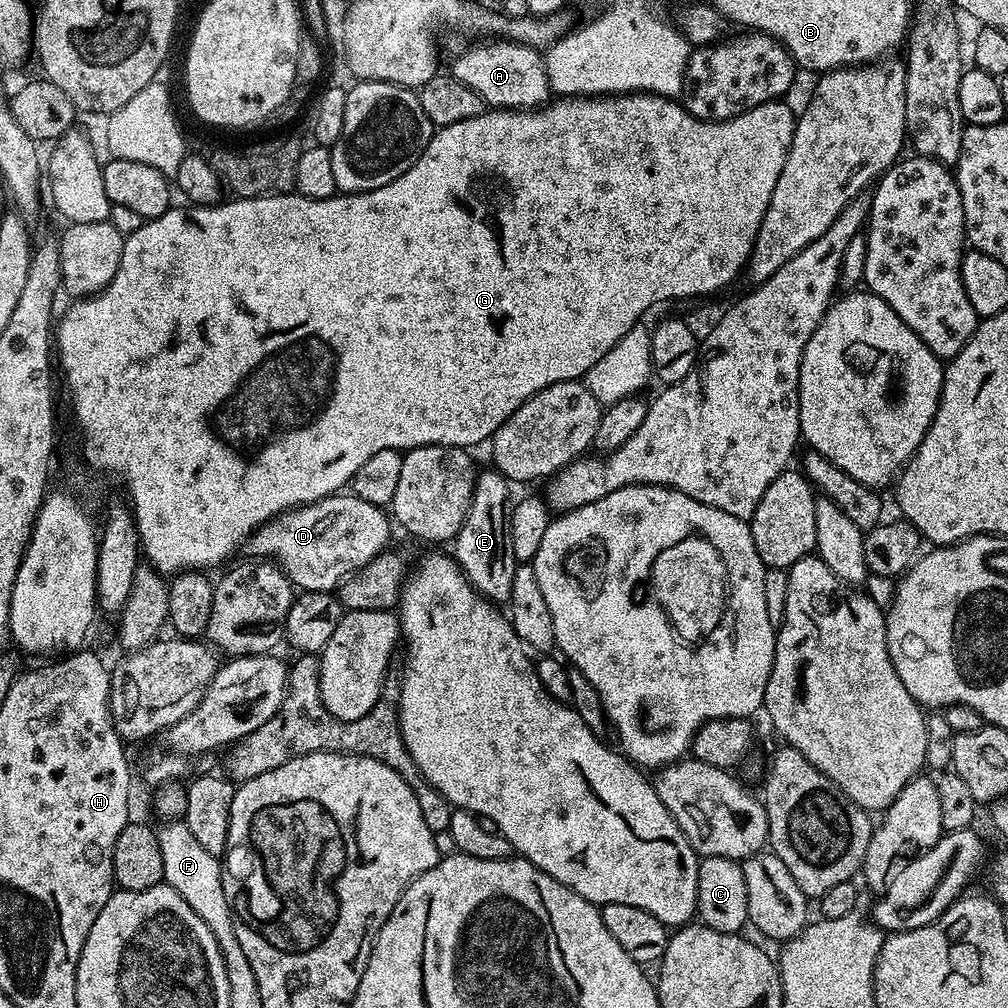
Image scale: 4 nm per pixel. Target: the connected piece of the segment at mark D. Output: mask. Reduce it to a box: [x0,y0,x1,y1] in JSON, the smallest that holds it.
[246,494,394,592]

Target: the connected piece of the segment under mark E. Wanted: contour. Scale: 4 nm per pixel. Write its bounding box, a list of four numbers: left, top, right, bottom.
[454,471,518,605]

